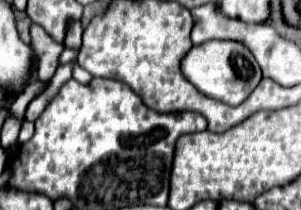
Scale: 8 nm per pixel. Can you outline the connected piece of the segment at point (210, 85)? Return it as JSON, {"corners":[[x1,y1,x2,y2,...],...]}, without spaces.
{"corners":[[207,41,191,47,191,51,181,59,181,73,193,87,197,87,197,91,225,105,243,103,261,81,261,67,257,67,253,53,237,41]]}

